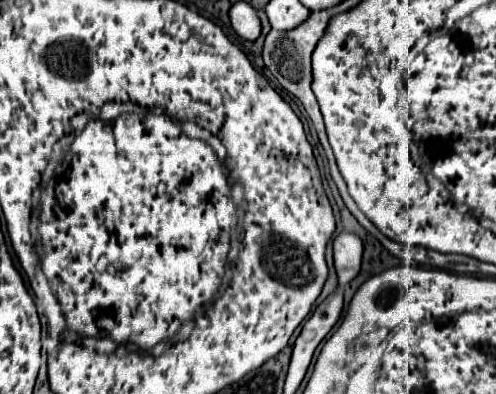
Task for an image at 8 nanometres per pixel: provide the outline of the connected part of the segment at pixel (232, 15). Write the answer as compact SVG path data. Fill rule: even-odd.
M237 1L229 9L229 19L231 19L231 25L233 25L233 29L239 37L249 39L249 41L255 41L259 37L261 23L259 23L259 17L257 17L255 9L249 3Z

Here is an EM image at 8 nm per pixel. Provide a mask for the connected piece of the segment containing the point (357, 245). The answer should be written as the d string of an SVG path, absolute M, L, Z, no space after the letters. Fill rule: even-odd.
M341 233L333 241L333 259L341 287L349 283L353 277L357 277L361 269L361 255L363 255L363 243L357 235Z

